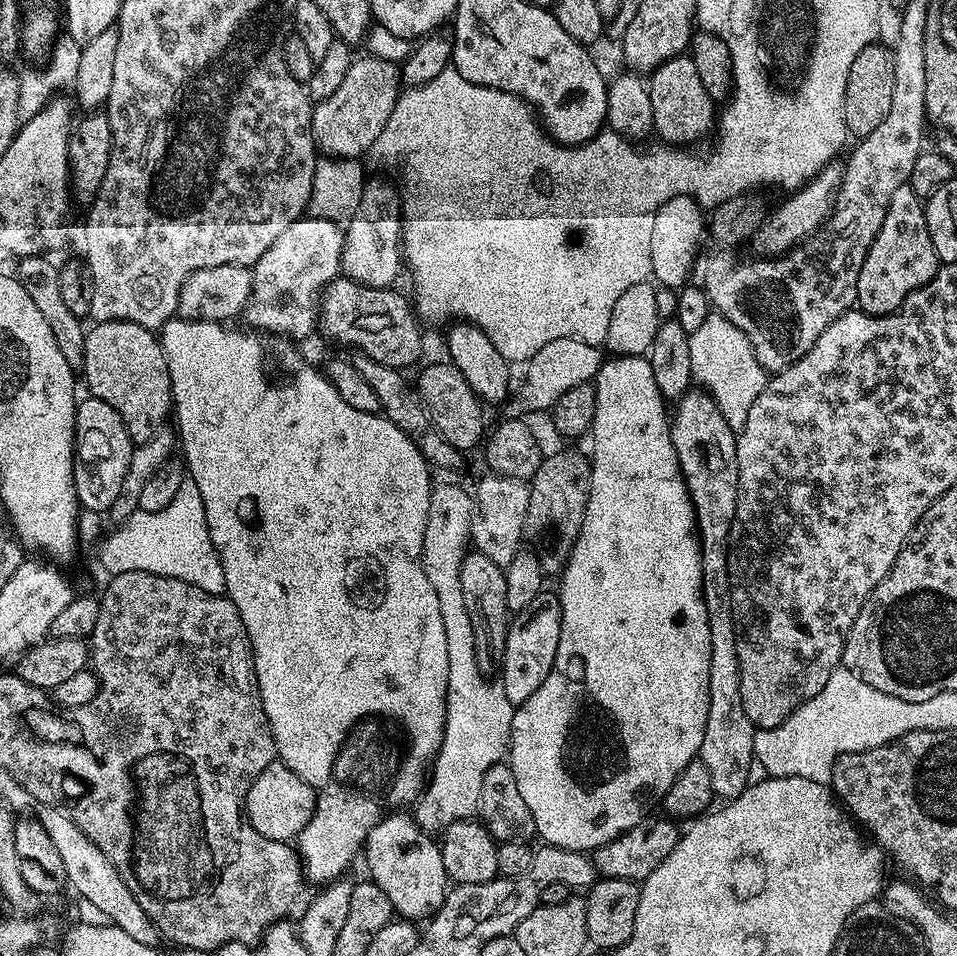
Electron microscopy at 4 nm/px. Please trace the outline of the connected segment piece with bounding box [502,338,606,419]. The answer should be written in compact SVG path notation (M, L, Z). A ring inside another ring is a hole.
M556 338L542 346L537 354L527 361L524 382L515 389L503 405L505 419L523 419L528 414L549 411L558 398L574 386L591 383L604 363L606 356L597 345L584 343L577 338Z

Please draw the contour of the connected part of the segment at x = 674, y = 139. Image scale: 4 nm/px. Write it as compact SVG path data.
M691 55L675 56L662 62L662 66L652 69L646 83L650 106L654 106L654 132L663 143L688 146L691 140L706 135L708 131L711 133L717 127L717 101L706 94L706 86L702 86L702 78L698 78Z

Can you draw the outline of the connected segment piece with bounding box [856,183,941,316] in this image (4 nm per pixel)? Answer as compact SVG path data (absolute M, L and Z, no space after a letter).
M908 183L894 190L894 198L890 198L890 206L886 206L882 230L878 230L878 238L874 238L866 254L866 262L862 262L862 270L858 274L856 304L859 311L870 316L898 312L911 292L926 286L926 282L936 277L936 269L941 267L941 262L936 256L934 242L930 242L924 206L925 201L914 194Z

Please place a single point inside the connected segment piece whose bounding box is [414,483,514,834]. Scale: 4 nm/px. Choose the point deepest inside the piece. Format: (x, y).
(478, 731)

